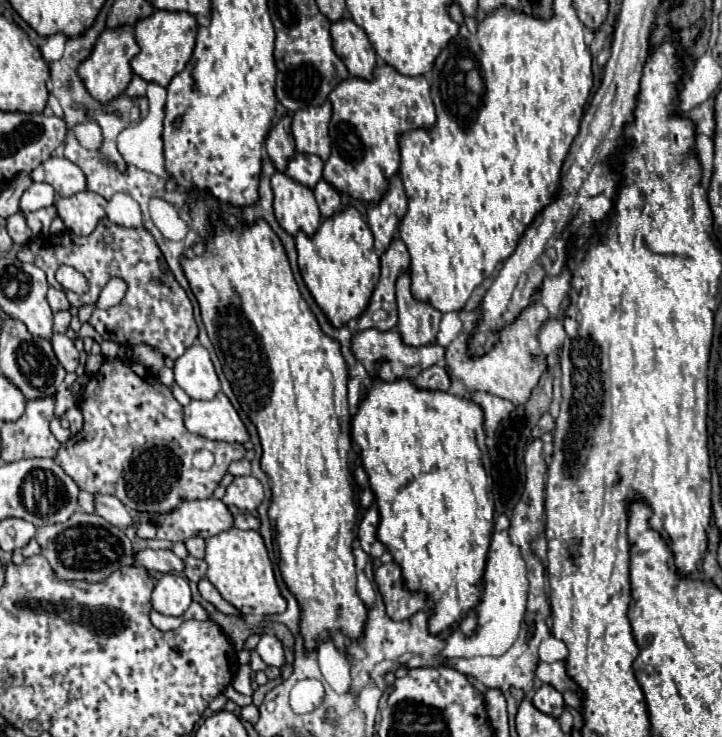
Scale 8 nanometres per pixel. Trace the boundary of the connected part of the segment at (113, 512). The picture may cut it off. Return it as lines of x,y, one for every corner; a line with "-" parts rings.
95,493
93,501
95,501
95,515
107,519
111,525
117,525
117,527
131,525
131,515
117,497
105,495
105,493

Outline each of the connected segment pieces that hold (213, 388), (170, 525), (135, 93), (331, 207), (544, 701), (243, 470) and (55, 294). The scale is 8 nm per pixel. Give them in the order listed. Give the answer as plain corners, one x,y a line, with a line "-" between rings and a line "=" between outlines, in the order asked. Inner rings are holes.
191,345
175,361
173,371
175,371
175,383
191,399
213,399
221,391
209,351
203,345
=
219,499
203,501
181,501
179,507
167,513
139,513
133,511
133,529
141,539
169,539
169,541
187,541
189,537
211,537
233,527
233,517
227,505
=
137,75
131,79
129,87
127,87
127,97
131,99
139,99
139,97
145,97
147,95
147,83
143,83
143,79
139,79
=
323,179
317,183
313,193
315,193
315,201
319,205
323,219
331,219
333,215
337,215
341,211
341,195
=
541,685
541,689
535,691
533,705
551,717
561,717
563,709
565,709
563,695
557,689
553,689
551,685
=
239,459
239,461
235,461
235,463
229,465
229,473
233,477
237,477
237,475
249,475
251,473
251,465
249,465
247,459
=
49,287
49,293
47,293
47,301
51,305
53,311
65,311
65,309
71,309
65,293
61,289
55,289
55,287

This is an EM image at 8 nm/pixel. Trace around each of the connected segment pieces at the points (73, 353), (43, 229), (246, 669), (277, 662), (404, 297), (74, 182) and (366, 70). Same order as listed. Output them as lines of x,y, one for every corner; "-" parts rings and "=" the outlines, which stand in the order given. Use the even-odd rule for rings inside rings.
55,333
51,343
53,343
53,351
55,351
59,363
65,367
65,371
75,371
79,365
79,351
75,349
73,341
67,335
=
43,207
43,209
37,209
37,211
29,211
25,215
25,219
27,219
27,225
31,227
31,231
35,235
47,235
49,225
55,219
55,215
57,215
55,207
=
249,664
239,665
236,671
236,675
234,678
238,678
238,686
239,691
242,691
243,694
247,696
253,695
253,689
251,686
251,674
252,670
=
263,635
261,641
257,643
257,651
259,651
261,659
263,659
267,665
281,667
281,665
285,663
283,645
281,645
273,635
=
401,275
397,279
397,307
399,307
399,323
397,331
401,339
409,347
431,345
439,333
441,313
427,303
419,303
411,295
411,279
409,275
=
65,157
47,159
47,163
41,163
29,177
31,181
49,183
59,197
71,197
87,189
83,171
=
341,19
339,23
331,25
333,49
345,63
351,77
359,79
373,79
377,67
377,55
365,35
351,19

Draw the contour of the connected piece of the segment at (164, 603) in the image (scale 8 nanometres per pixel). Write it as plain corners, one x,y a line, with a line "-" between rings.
175,573
163,575
155,583
151,603
153,603
153,609
163,615
181,617
191,605
191,589
187,579

